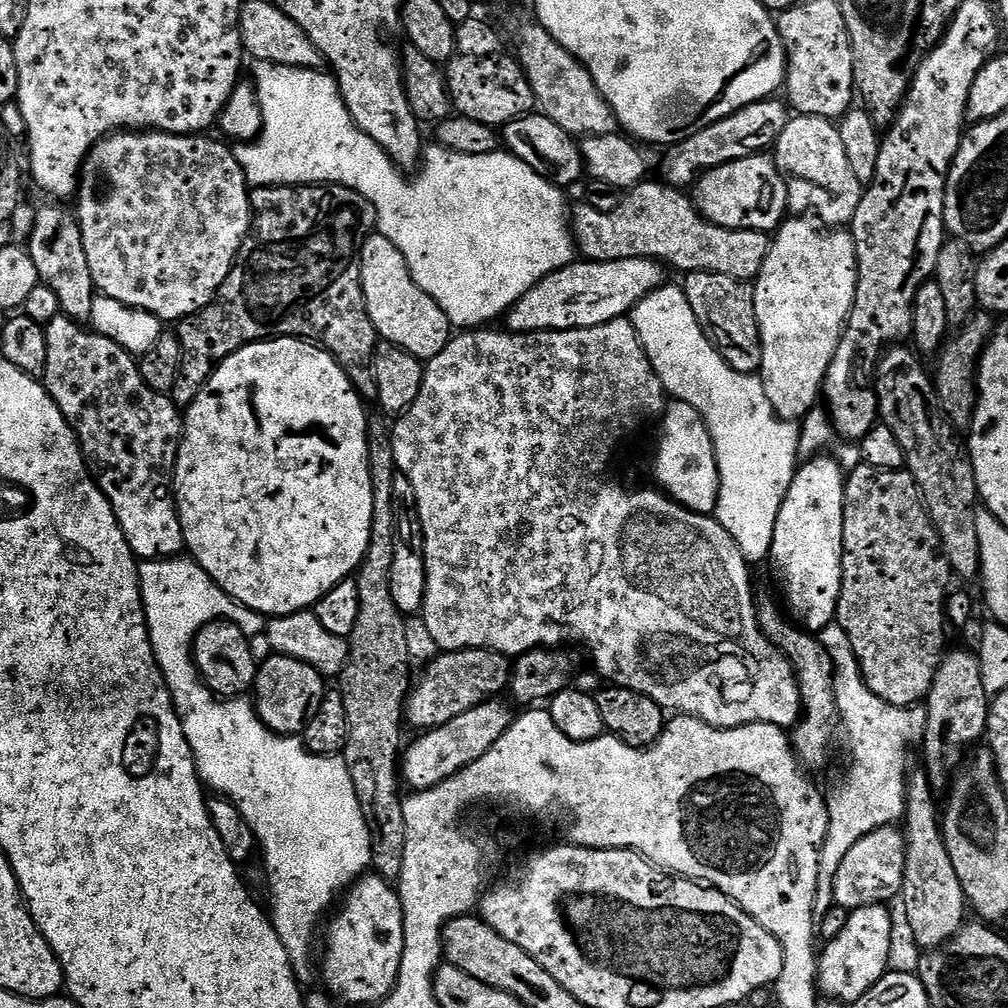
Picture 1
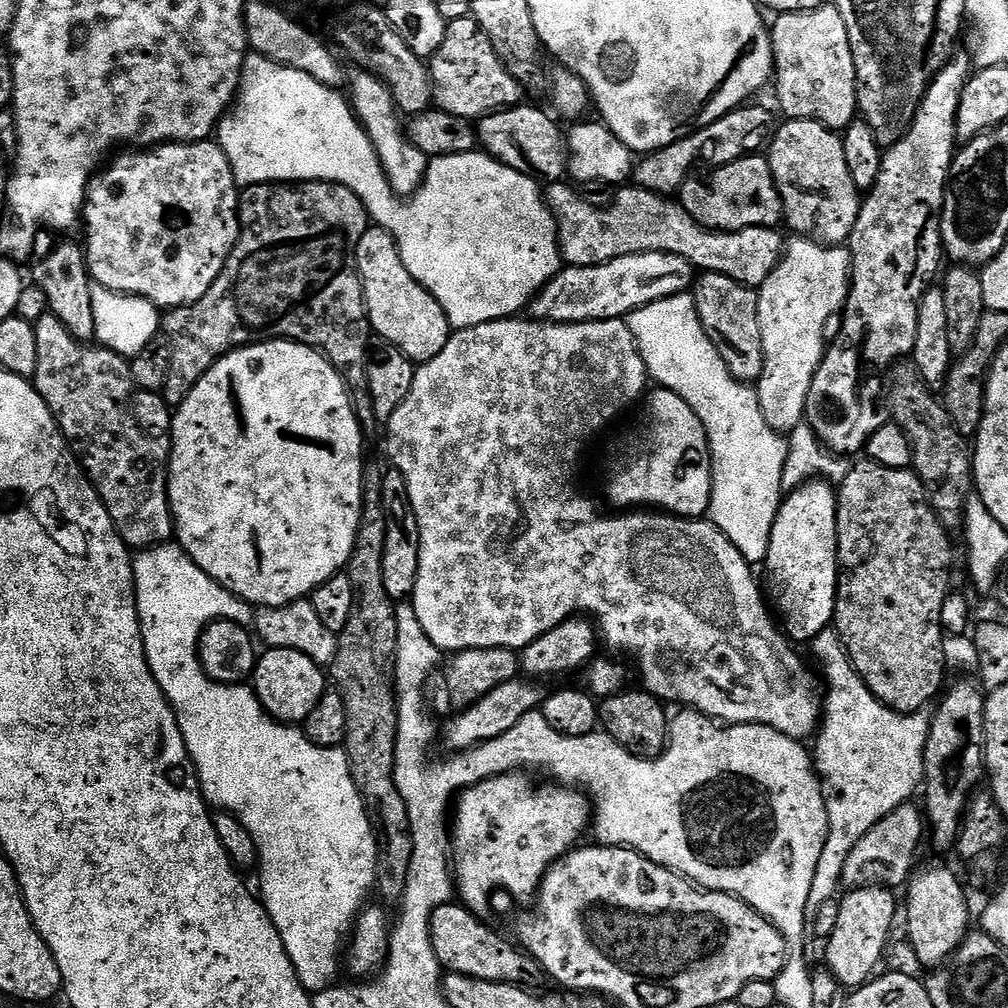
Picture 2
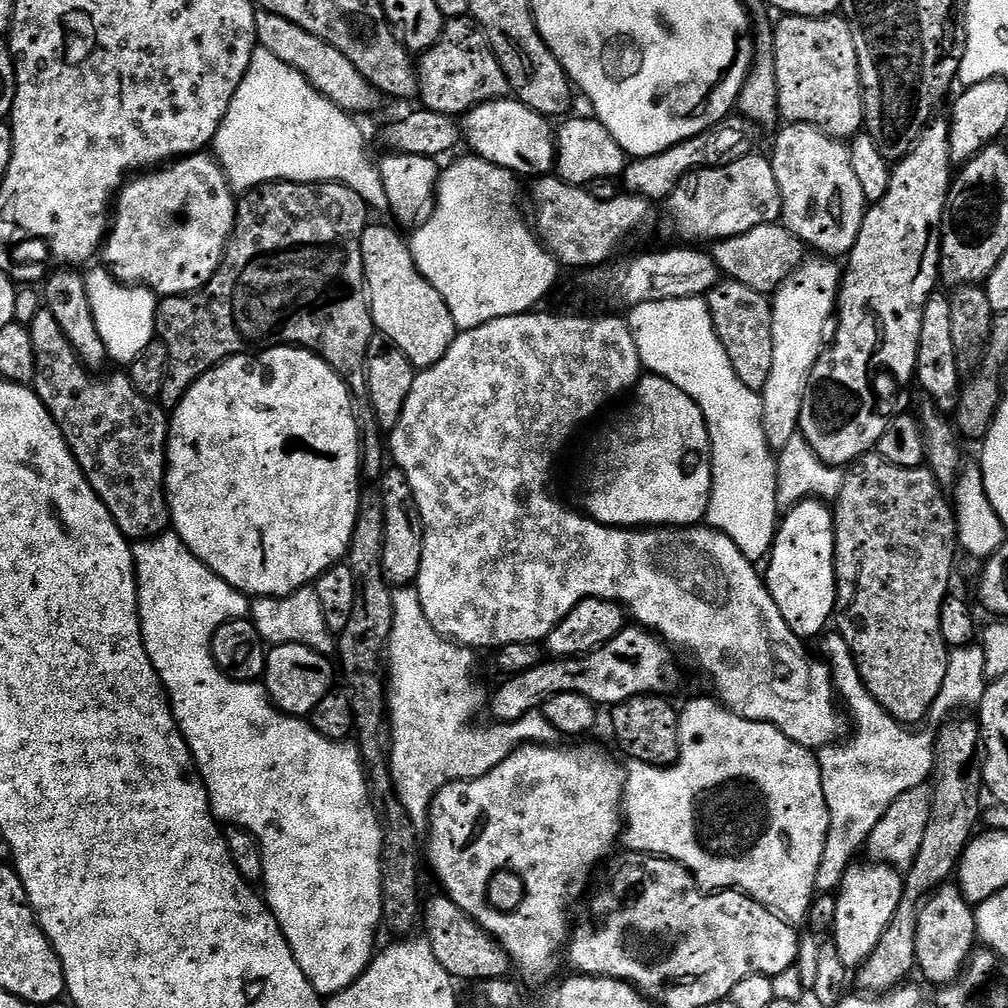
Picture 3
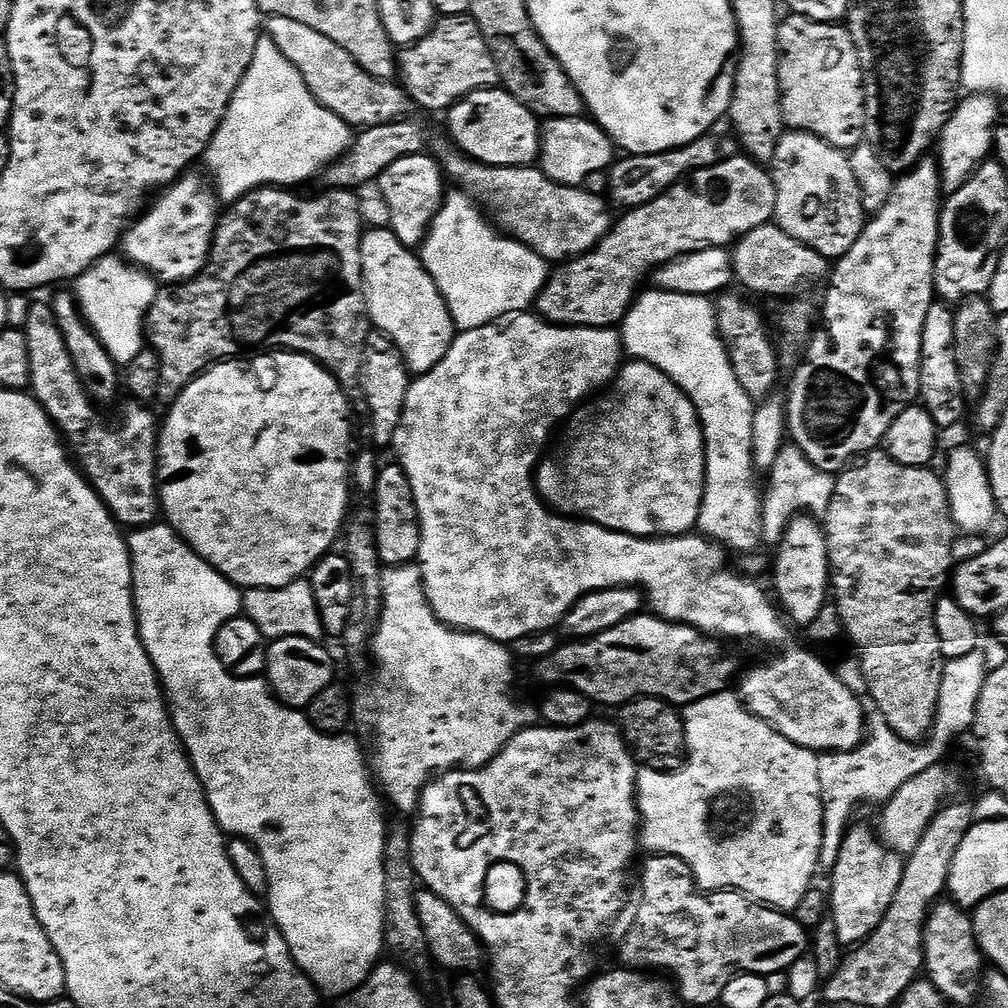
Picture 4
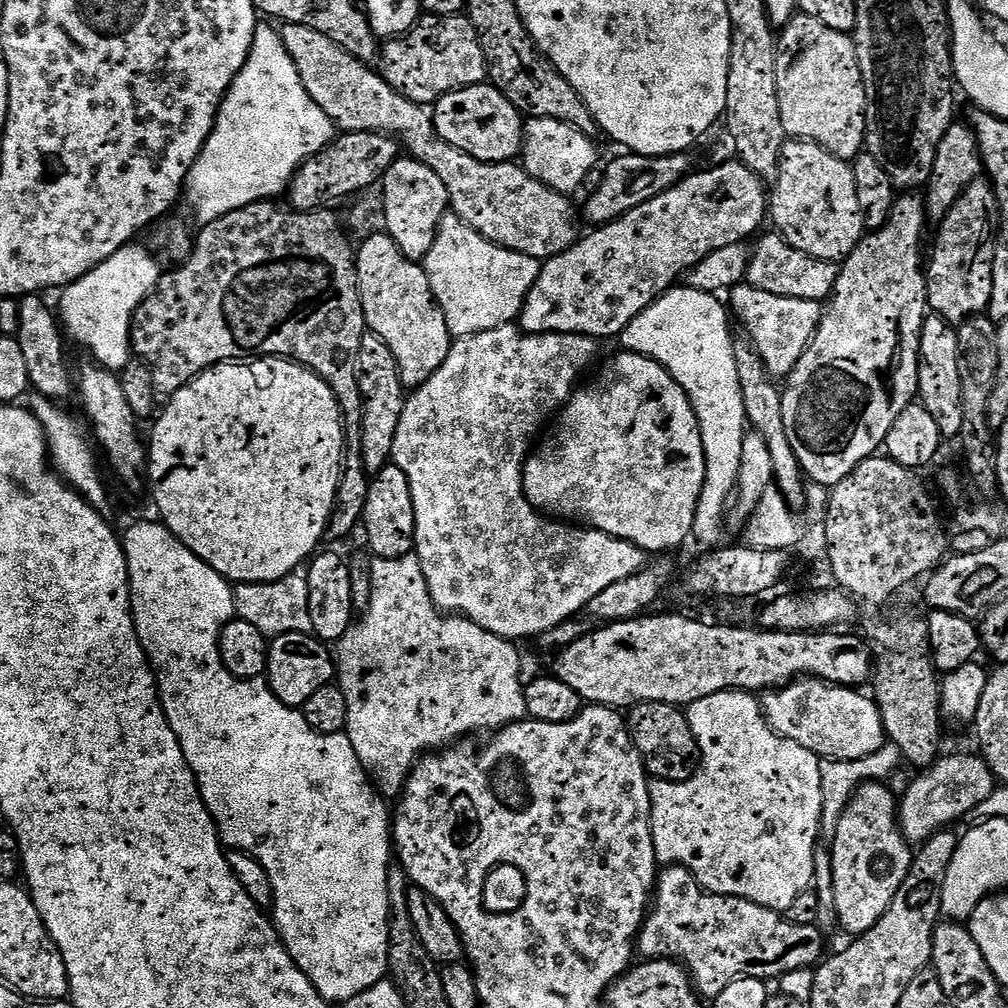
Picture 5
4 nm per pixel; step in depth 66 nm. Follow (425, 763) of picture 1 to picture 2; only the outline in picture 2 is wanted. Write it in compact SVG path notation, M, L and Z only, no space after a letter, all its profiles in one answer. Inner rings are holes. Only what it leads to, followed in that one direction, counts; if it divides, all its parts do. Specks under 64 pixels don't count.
M532 678L502 682L502 686L494 686L490 694L475 700L469 708L457 711L456 717L444 728L444 744L449 748L447 751L452 754L464 752L506 734L506 730L514 730L527 712L535 712L543 705L546 689L540 684L543 683Z

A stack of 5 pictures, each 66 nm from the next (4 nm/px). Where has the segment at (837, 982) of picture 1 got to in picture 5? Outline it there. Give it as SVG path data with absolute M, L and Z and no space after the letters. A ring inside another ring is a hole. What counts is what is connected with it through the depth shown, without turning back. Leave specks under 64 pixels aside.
M884 782L861 784L845 806L836 835L830 840L839 927L851 934L870 930L886 914L912 865L913 849L900 831L898 796L888 786Z

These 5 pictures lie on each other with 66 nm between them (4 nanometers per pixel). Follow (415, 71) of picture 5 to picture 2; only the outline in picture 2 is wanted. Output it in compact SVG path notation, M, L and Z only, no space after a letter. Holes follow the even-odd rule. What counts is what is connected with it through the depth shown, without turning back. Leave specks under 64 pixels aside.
M471 16L449 23L446 38L436 55L431 57L430 67L435 107L458 118L476 122L501 110L517 107L523 101L520 99L526 96L525 89L498 58L482 26Z

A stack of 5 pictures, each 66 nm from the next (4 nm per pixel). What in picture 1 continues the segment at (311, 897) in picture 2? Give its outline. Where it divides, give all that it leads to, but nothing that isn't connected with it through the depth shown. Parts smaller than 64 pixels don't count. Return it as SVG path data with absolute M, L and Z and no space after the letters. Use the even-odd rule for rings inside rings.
M191 558L145 560L139 565L139 570L140 597L144 603L144 617L148 623L150 646L154 650L154 658L158 662L162 678L172 695L172 704L176 708L176 713L180 715L182 730L186 734L186 742L190 742L190 750L196 759L196 773L198 773L201 781L213 793L223 796L225 800L229 800L231 804L238 806L242 818L246 818L250 830L254 830L256 843L262 849L262 856L264 852L264 868L268 871L268 888L272 891L272 908L270 907L272 925L278 934L278 938L282 938L282 946L286 946L286 954L288 955L289 962L292 964L292 969L297 980L300 981L301 985L308 986L308 983L312 980L312 927L319 922L320 915L328 907L331 909L337 903L338 897L349 885L359 880L361 876L365 875L372 868L372 832L368 829L368 823L362 814L362 806L356 797L354 782L350 778L350 770L346 766L344 759L339 755L319 756L309 752L308 747L306 747L300 736L280 736L274 730L270 730L260 721L260 715L256 712L256 705L251 699L221 698L215 692L211 692L208 689L208 685L200 679L200 671L196 669L196 662L192 659L192 645L196 643L196 635L200 633L201 628L206 627L207 624L212 623L214 620L231 620L233 624L237 624L245 630L253 630L252 628L263 629L266 624L265 617L228 597L210 578L210 574L206 574L206 570L202 570L202 566L198 566L195 560Z

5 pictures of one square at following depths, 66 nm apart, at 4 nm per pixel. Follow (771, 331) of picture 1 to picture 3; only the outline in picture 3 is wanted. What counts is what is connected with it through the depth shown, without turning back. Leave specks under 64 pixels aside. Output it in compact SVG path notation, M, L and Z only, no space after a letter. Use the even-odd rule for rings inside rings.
M832 258L812 259L791 272L780 283L780 287L770 300L774 363L770 366L770 378L766 378L766 386L762 389L760 401L766 442L776 454L781 452L786 442L800 431L804 386L810 370L816 365L816 359L825 347L824 331L828 328L828 319L831 316L833 319L836 312L836 297L840 294L841 265Z

